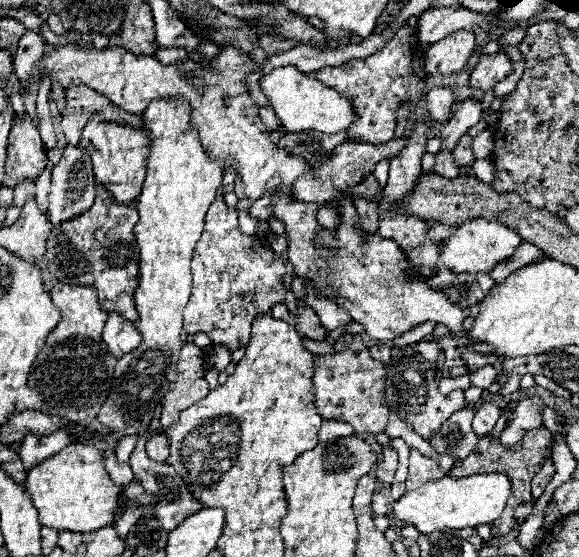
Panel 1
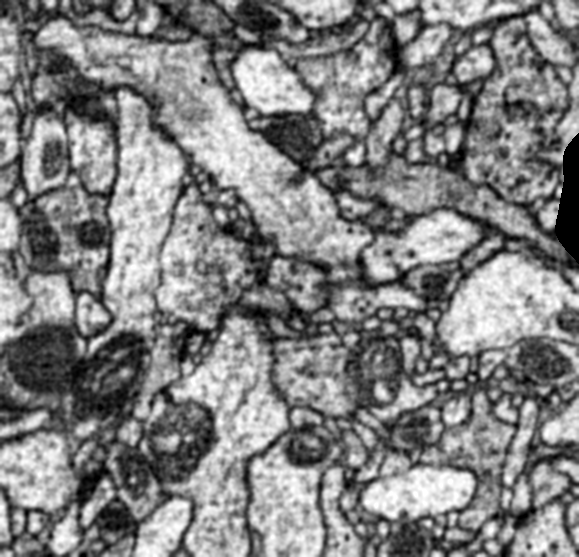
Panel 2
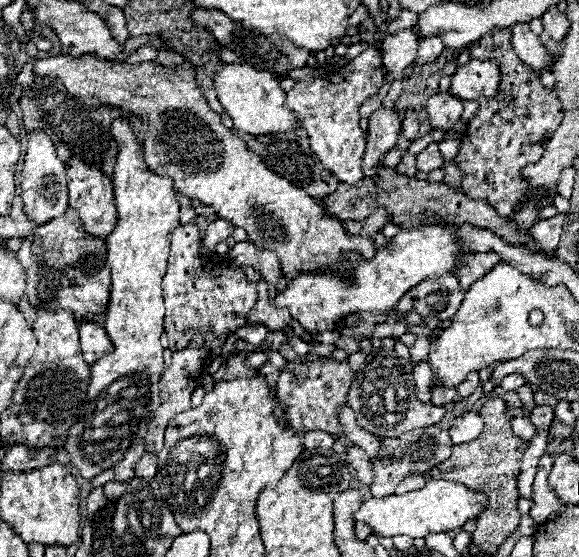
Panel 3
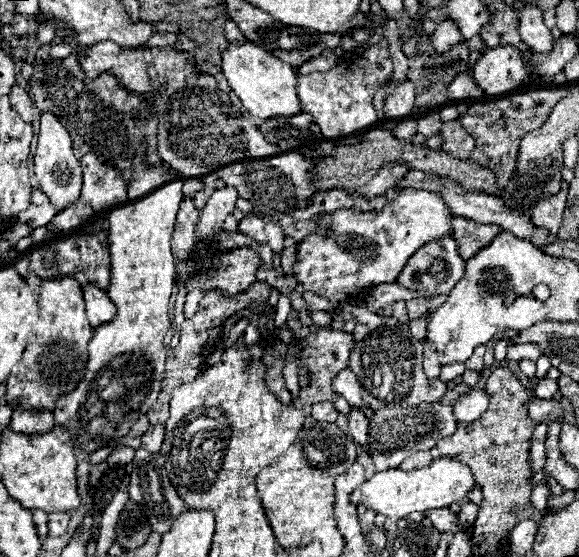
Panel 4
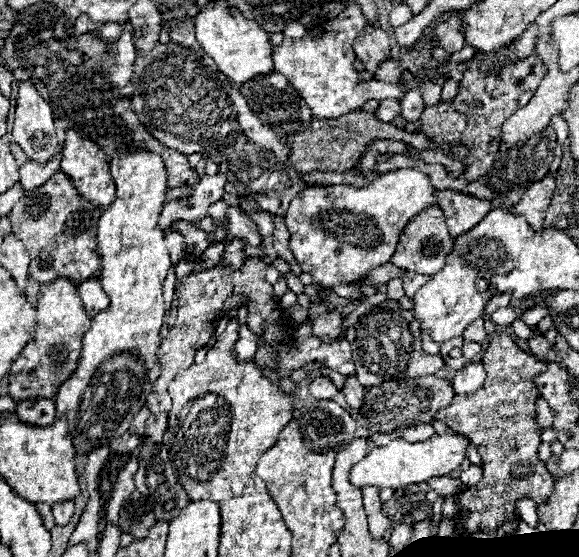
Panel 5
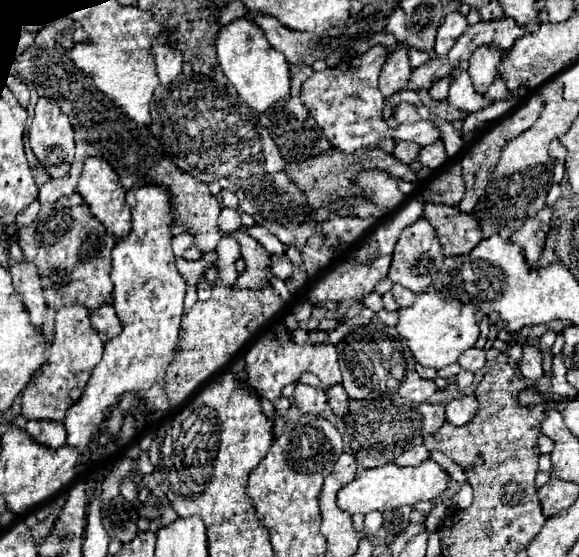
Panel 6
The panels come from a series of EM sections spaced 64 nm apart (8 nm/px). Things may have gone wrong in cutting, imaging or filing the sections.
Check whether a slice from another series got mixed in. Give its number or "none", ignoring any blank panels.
none

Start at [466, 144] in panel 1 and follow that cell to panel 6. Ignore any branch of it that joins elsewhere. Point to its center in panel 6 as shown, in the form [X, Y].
[433, 157]

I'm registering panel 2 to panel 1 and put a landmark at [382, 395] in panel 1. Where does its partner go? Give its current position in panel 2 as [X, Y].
[354, 384]

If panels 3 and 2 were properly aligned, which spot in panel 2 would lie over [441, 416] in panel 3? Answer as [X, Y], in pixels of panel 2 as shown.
[430, 398]

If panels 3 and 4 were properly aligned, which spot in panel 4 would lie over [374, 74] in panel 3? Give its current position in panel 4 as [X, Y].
[389, 64]

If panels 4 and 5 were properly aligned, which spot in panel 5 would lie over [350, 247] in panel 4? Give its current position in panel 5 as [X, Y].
[345, 229]

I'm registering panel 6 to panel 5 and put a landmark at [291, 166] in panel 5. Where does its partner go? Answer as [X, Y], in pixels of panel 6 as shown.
[312, 203]

